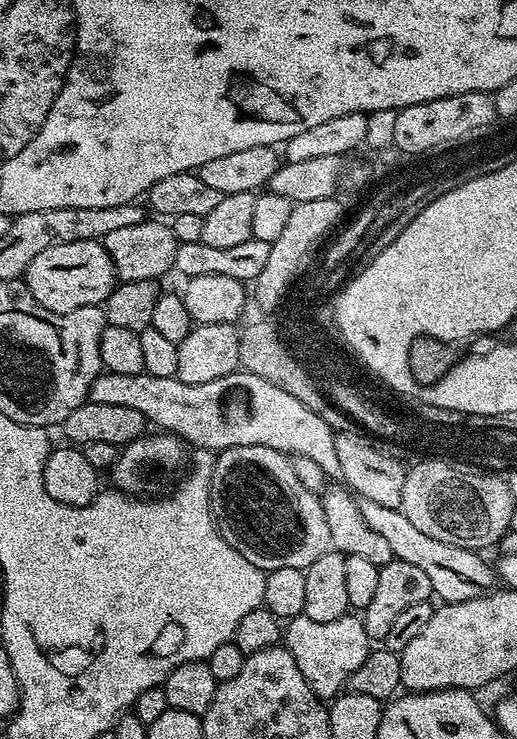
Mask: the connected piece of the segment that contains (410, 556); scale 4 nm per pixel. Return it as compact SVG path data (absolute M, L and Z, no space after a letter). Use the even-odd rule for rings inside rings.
M361 499L360 509L362 518L366 518L370 525L370 530L376 531L389 544L395 559L419 566L426 573L437 601L446 604L466 602L470 598L484 595L495 585L492 583L497 583L498 577L493 565L488 565L480 557L483 555L479 551L462 546L450 546L446 542L438 542L438 538L430 538L430 534L422 534L422 530L417 530L410 523L410 518L406 518L406 514L399 508L381 506L378 502Z

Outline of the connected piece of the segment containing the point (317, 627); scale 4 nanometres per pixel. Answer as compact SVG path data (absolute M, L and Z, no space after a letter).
M303 614L294 616L283 629L282 644L294 662L298 662L298 670L302 670L302 678L306 678L310 690L325 702L335 700L347 689L350 674L366 662L370 651L363 619L356 614L345 614L334 622L314 622Z

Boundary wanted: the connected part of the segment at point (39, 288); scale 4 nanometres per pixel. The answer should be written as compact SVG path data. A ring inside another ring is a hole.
M99 240L66 242L62 246L42 250L42 254L37 254L34 262L30 262L22 279L36 301L54 314L103 305L118 283L110 254Z

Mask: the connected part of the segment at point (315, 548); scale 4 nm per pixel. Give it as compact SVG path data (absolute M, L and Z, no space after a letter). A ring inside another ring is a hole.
M270 446L223 449L216 456L216 464L212 467L211 493L212 515L216 517L216 526L222 538L234 546L234 550L238 550L246 562L254 562L254 566L258 566L265 574L282 570L282 566L306 570L332 548L330 529L326 527L326 514L320 505L320 496L302 486L302 482L298 482L298 474L294 474L291 459Z

